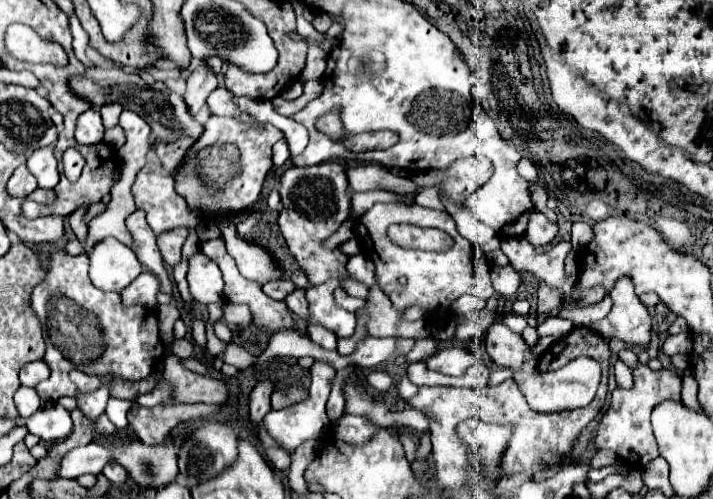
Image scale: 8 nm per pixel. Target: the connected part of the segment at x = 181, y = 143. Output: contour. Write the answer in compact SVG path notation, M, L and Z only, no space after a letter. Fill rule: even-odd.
M91 67L79 79L71 79L71 87L73 87L73 91L77 91L77 95L83 95L83 99L87 99L93 107L121 101L121 105L125 109L139 113L139 117L143 117L149 123L149 127L155 135L151 141L151 147L155 147L155 153L169 175L177 173L177 169L183 165L185 155L189 153L193 143L203 133L203 125L199 121L195 121L195 117L189 113L187 103L181 95L169 91L159 81L153 81L153 83L143 81L143 77L139 73L135 73L127 67L115 67L115 69Z

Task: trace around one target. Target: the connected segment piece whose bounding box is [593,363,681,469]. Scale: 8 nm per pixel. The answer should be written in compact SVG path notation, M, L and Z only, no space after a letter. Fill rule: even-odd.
M639 363L633 369L633 379L635 379L633 389L629 389L629 391L615 389L613 391L611 405L595 431L593 445L597 449L609 449L609 451L617 453L617 457L633 469L643 469L651 459L655 459L659 455L649 415L659 403L663 403L667 399L673 399L677 403L681 401L681 377L675 371L669 371L669 369L651 371L647 365Z

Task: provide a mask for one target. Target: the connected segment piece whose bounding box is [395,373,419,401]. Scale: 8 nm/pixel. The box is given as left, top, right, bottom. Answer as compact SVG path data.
M403 373L397 381L395 381L395 389L397 389L397 393L399 393L399 397L403 397L405 401L407 399L411 399L413 395L415 395L415 391L419 389L415 383L411 383L411 379L407 377L407 373Z

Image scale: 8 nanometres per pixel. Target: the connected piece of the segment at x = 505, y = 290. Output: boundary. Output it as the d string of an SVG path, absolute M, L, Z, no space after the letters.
M511 265L507 267L493 267L491 271L491 281L493 281L493 289L503 295L503 297L511 297L517 293L523 277L521 273L517 273Z

